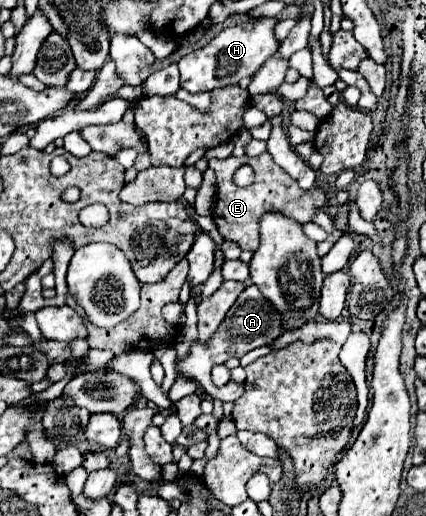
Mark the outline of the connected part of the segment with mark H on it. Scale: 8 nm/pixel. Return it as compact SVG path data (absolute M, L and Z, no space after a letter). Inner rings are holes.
M259 17L243 25L223 29L205 47L191 51L179 59L181 87L187 89L189 93L203 93L203 91L235 85L243 77L253 77L261 69L261 65L269 57L273 57L279 49L279 41L273 33L275 25L277 25L275 17Z

